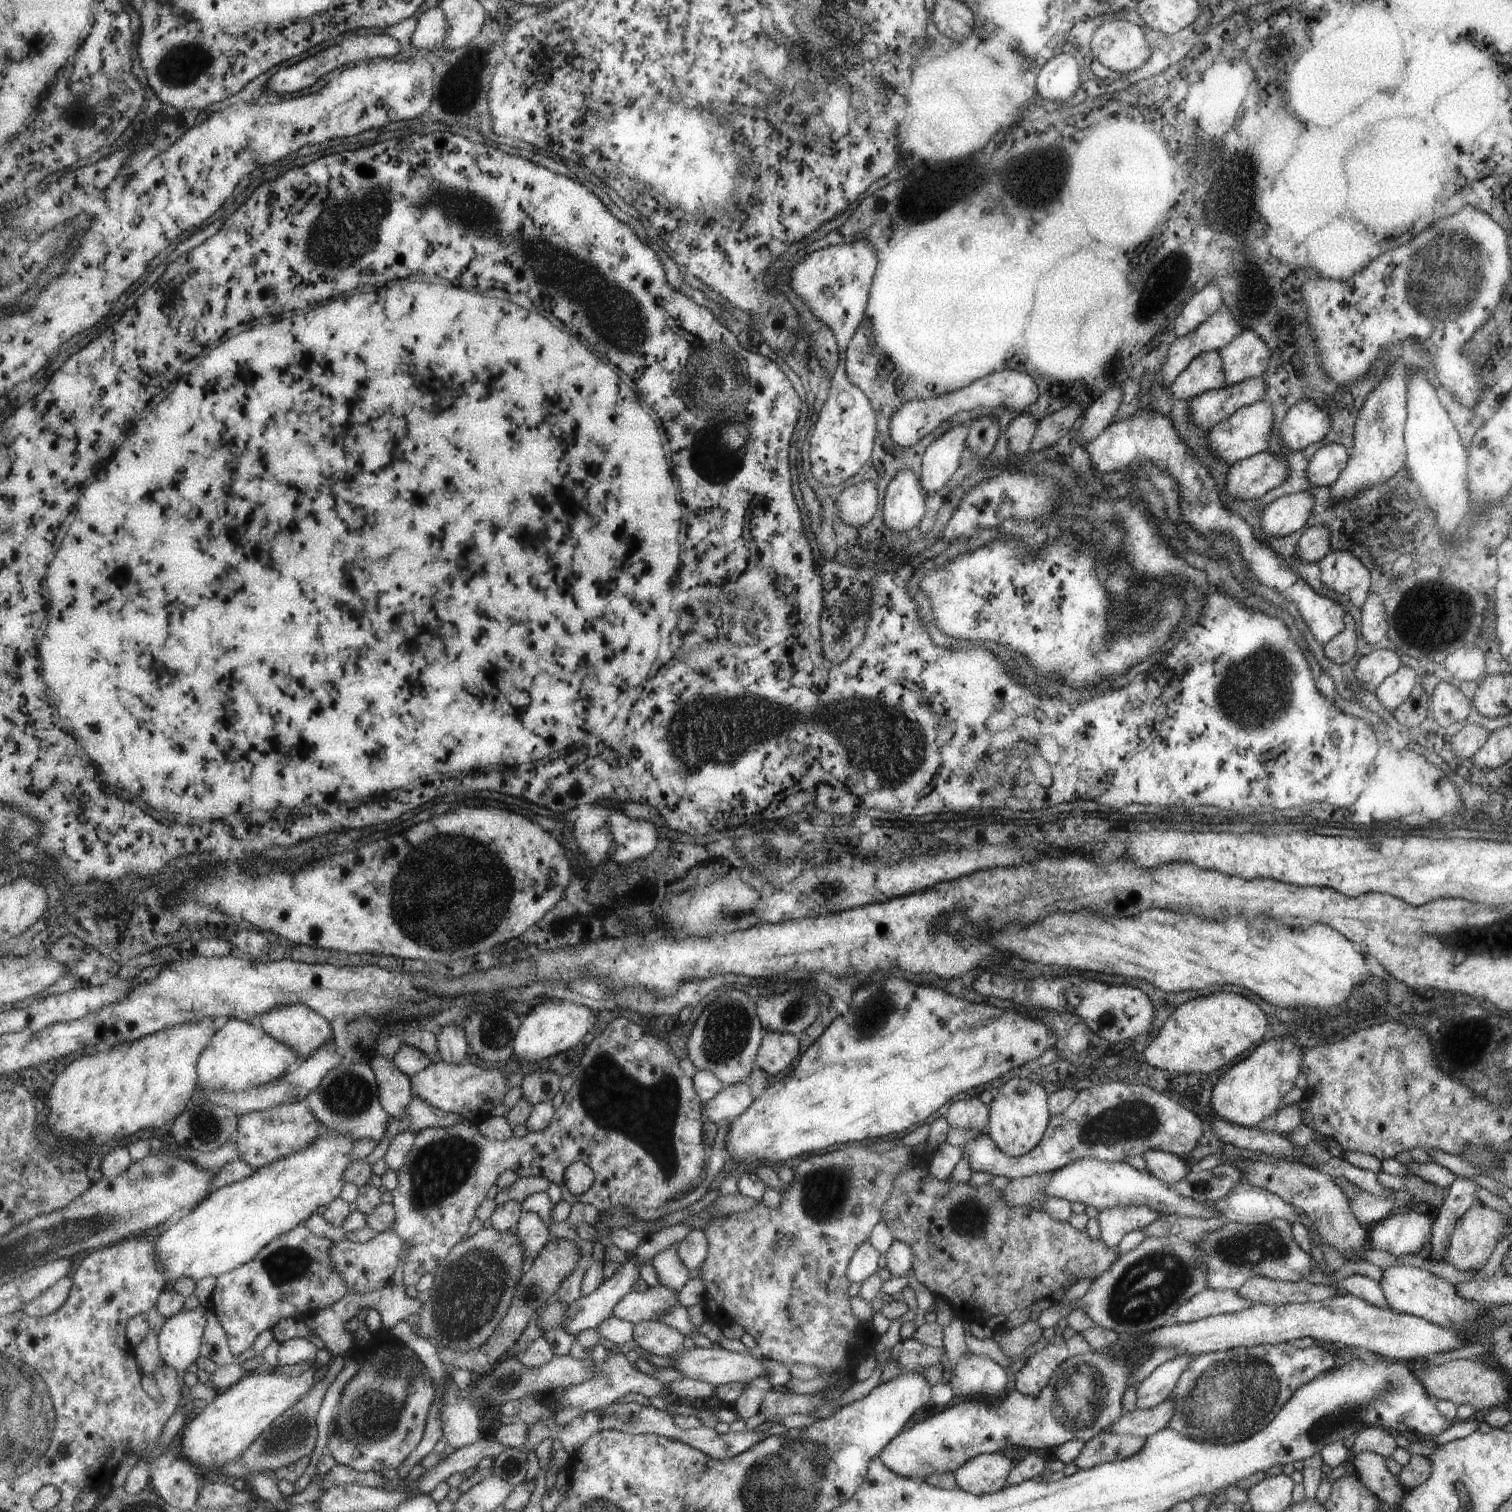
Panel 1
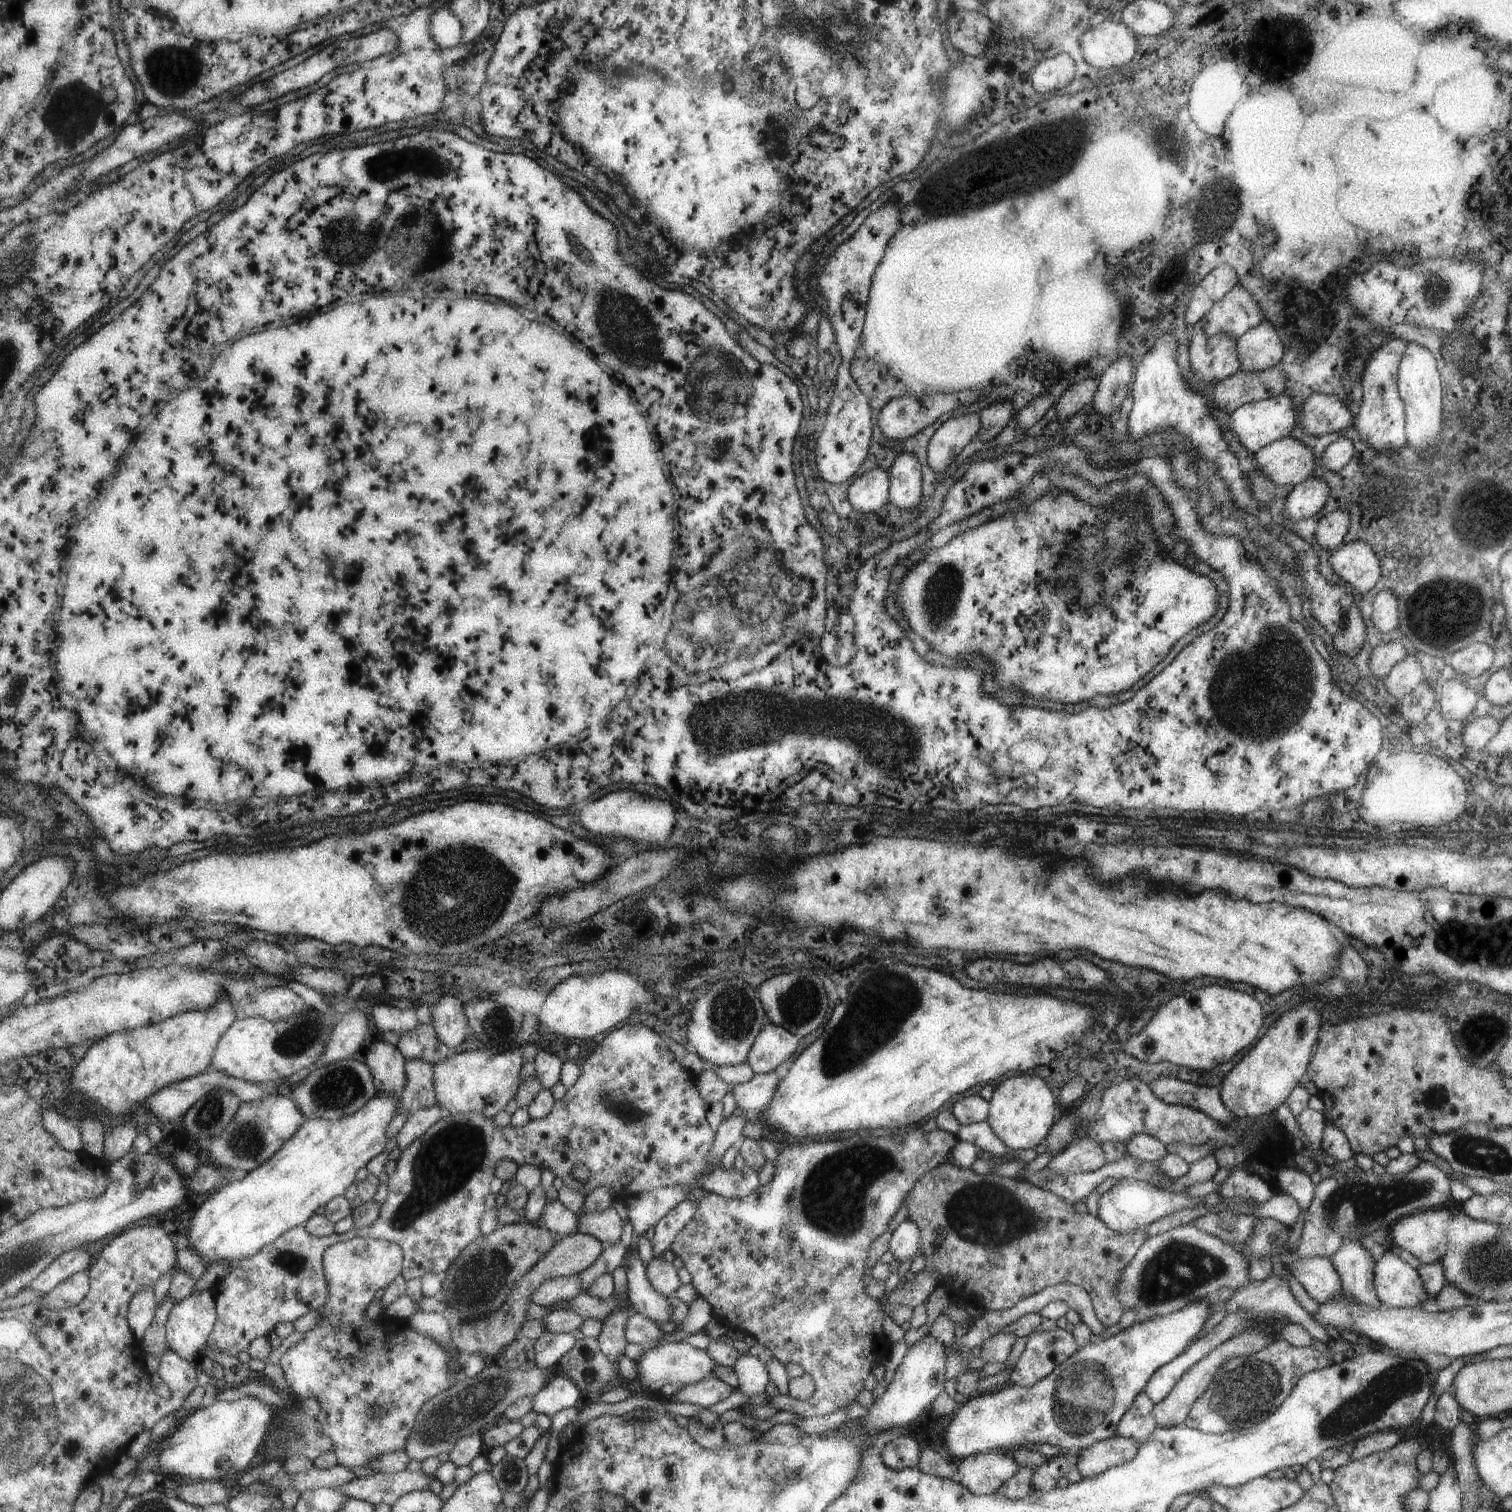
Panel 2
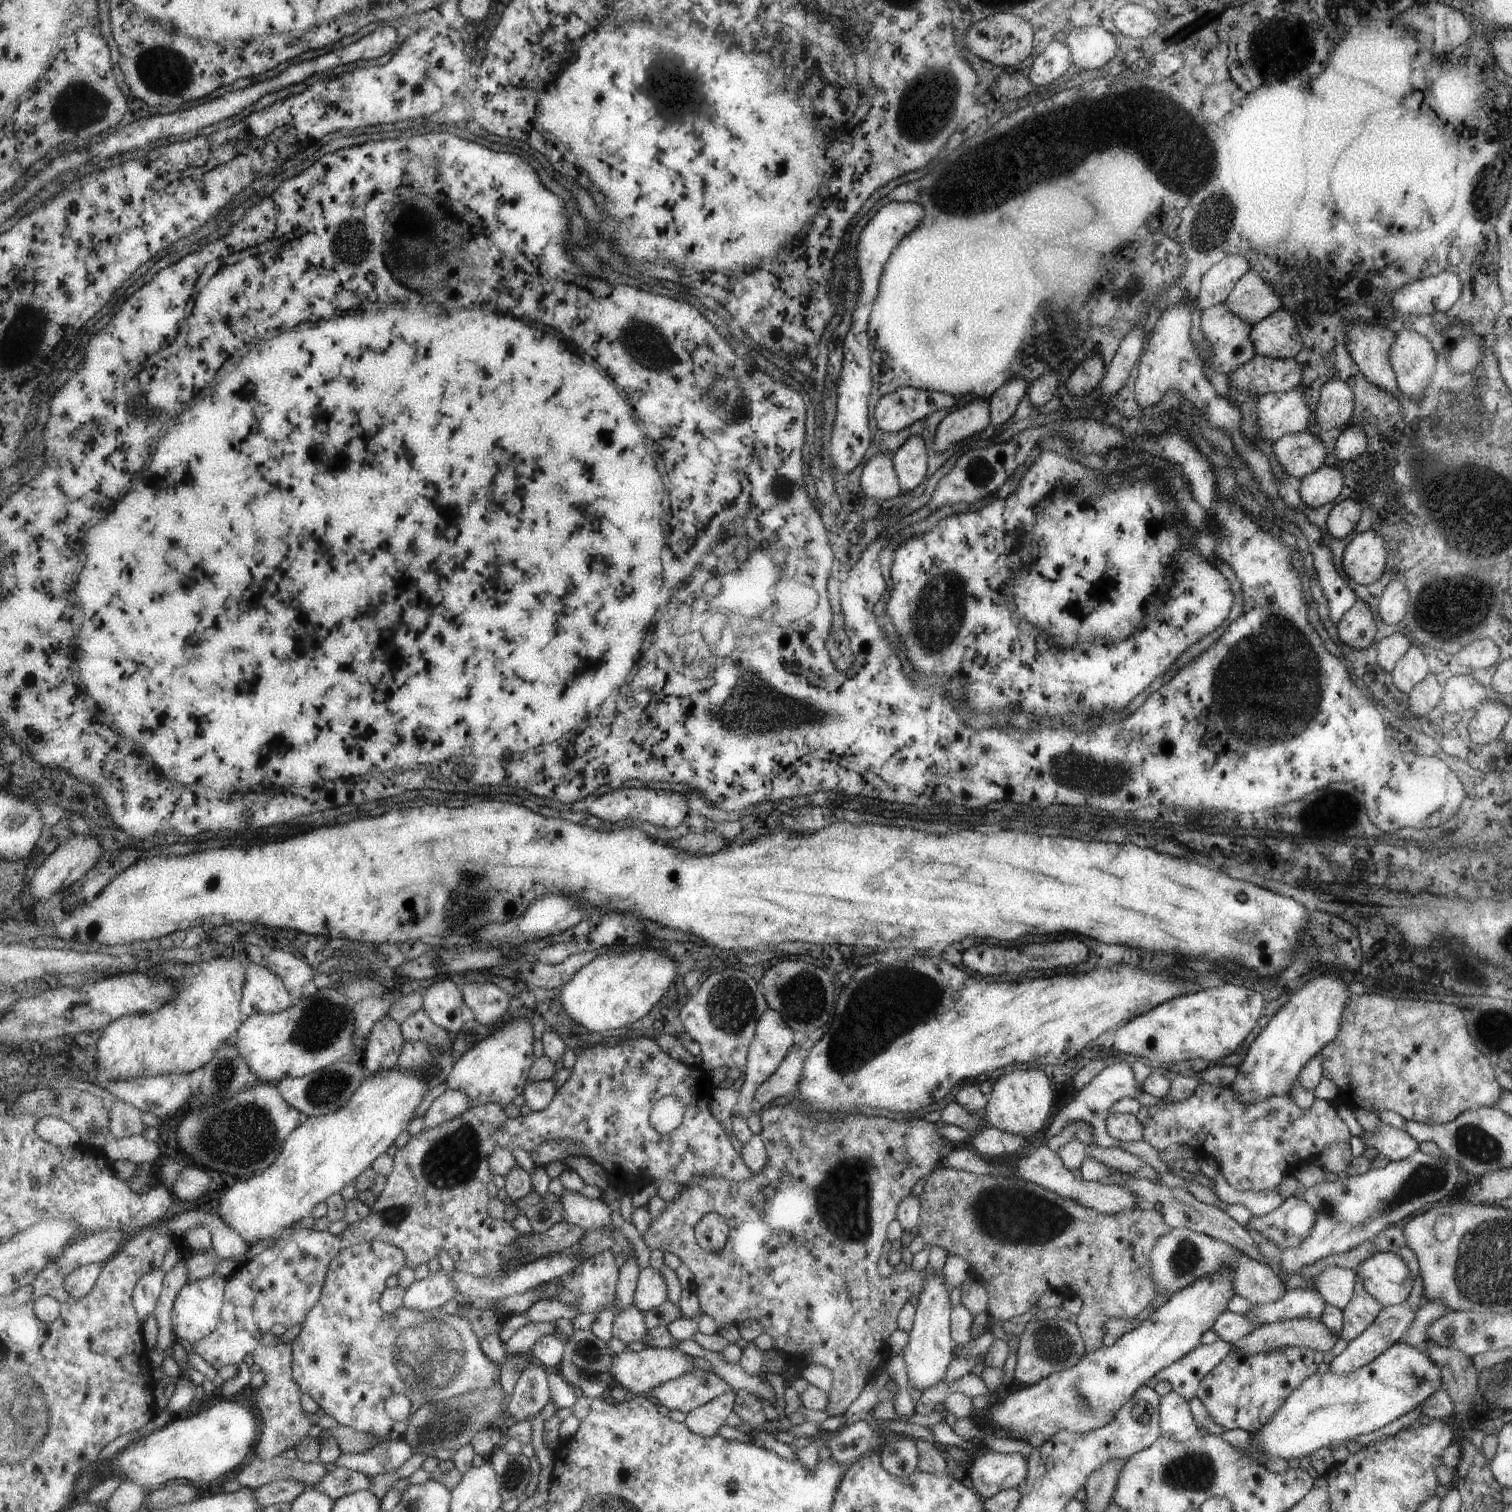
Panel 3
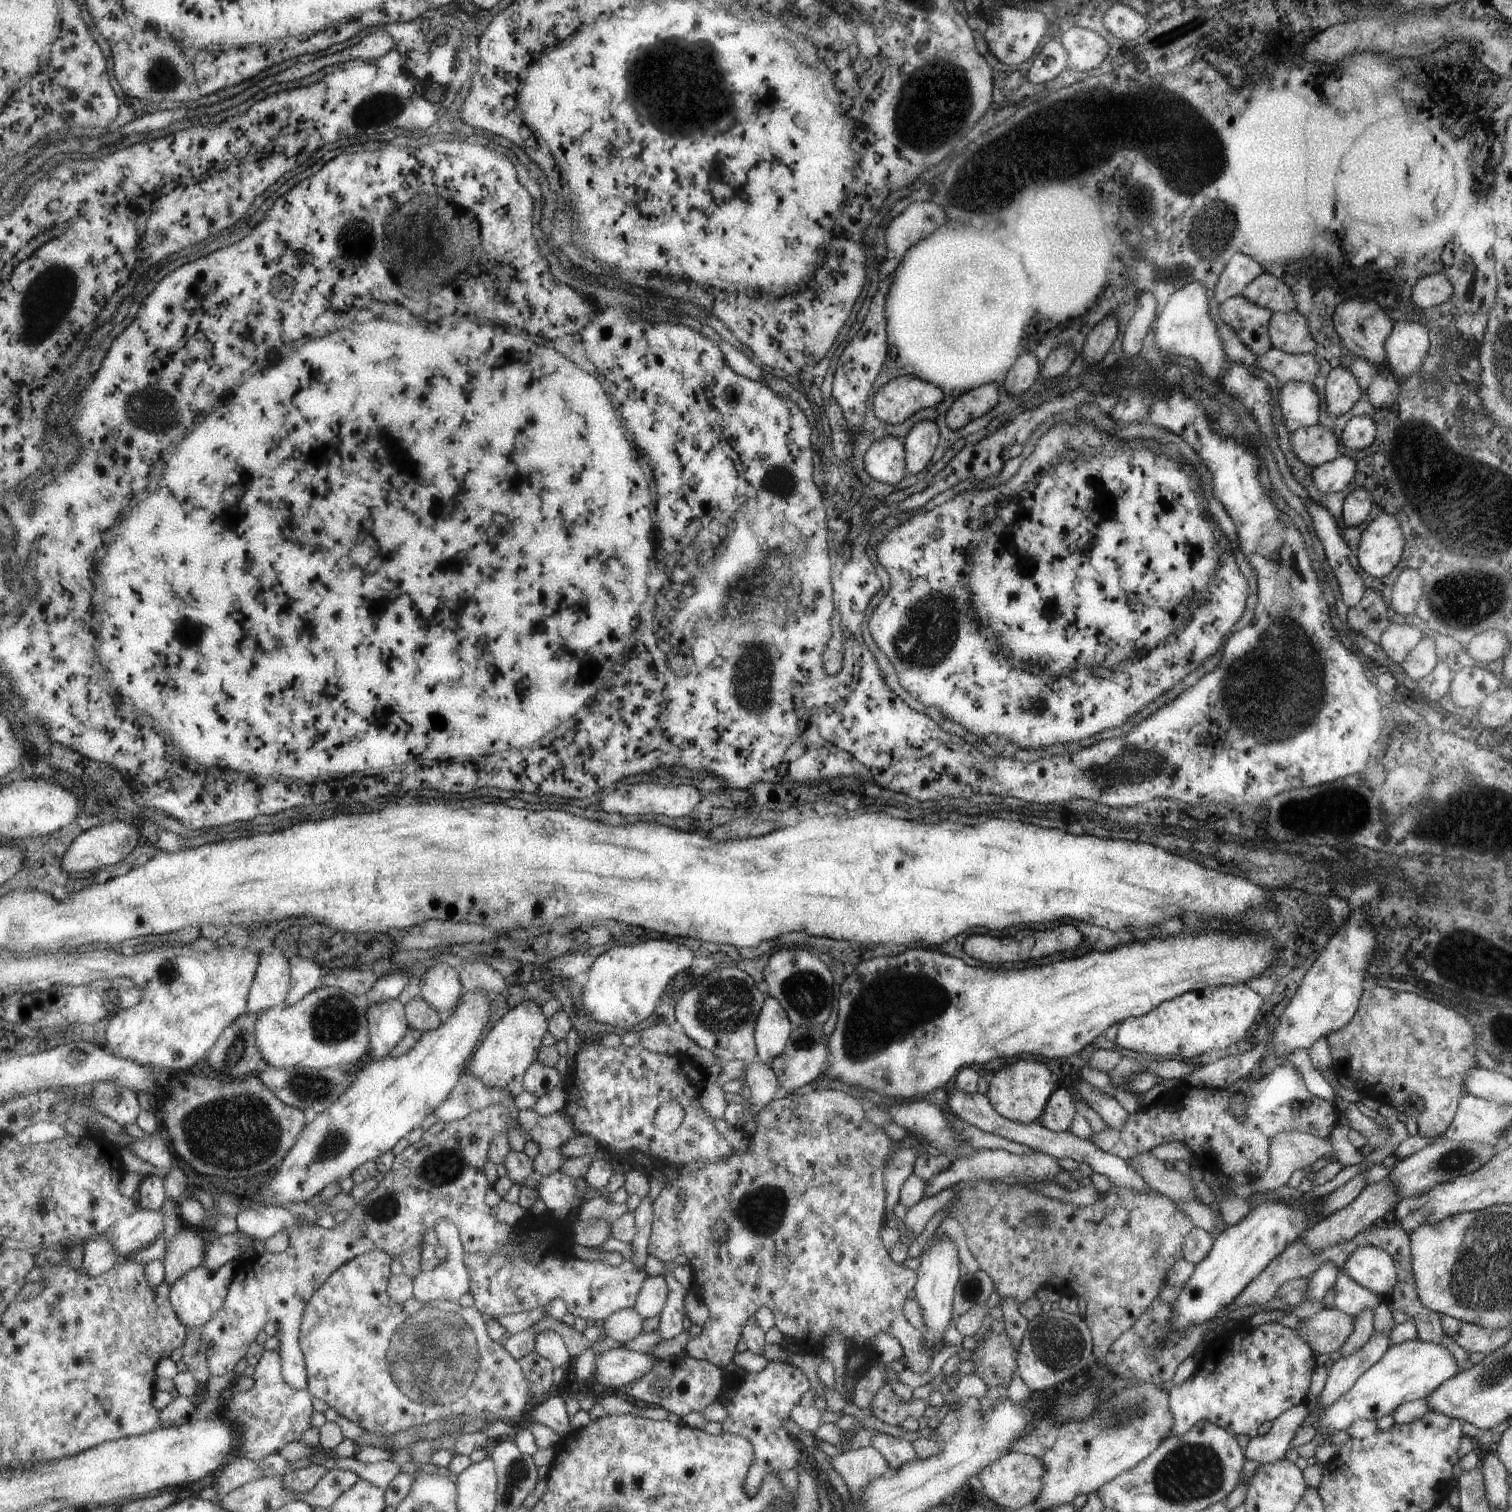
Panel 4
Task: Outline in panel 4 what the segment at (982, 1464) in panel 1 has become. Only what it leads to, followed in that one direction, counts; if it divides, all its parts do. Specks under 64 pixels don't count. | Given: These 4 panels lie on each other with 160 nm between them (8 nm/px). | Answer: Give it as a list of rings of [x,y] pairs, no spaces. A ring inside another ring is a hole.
[[[1008,1451],[1001,1458],[993,1460],[985,1468],[981,1468],[978,1478],[982,1485],[981,1492],[989,1500],[1008,1511],[1032,1504],[1033,1500],[1037,1498],[1037,1494],[1039,1494],[1044,1475],[1040,1460],[1024,1453]]]

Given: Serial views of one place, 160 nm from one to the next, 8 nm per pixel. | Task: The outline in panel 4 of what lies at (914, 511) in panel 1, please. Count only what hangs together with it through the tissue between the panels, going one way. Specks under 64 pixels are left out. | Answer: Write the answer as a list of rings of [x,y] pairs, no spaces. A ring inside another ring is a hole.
[[[917,421],[902,439],[904,446],[904,465],[909,474],[923,470],[935,450],[938,439],[938,428],[935,421]]]

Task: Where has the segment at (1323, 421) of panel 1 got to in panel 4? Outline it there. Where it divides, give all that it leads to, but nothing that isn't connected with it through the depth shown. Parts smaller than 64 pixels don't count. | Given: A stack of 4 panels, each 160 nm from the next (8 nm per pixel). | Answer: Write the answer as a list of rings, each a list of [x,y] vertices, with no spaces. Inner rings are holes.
[[[1339,365],[1330,371],[1325,385],[1324,412],[1332,417],[1341,416],[1361,398],[1358,380],[1348,367]]]

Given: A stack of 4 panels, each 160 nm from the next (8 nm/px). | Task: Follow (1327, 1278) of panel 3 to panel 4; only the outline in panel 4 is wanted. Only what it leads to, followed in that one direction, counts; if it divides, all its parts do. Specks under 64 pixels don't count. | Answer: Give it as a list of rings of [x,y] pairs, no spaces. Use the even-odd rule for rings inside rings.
[[[1342,1271],[1335,1276],[1331,1290],[1335,1296],[1334,1309],[1347,1314],[1347,1316],[1355,1316],[1365,1308],[1375,1308],[1381,1301],[1369,1290],[1358,1286]]]

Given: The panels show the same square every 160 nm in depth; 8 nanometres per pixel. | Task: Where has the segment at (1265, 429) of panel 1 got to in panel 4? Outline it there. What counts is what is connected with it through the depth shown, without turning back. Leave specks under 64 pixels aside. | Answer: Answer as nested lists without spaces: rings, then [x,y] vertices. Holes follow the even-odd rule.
[[[1306,382],[1283,384],[1277,394],[1277,409],[1280,410],[1282,420],[1290,431],[1317,425],[1323,411],[1319,406],[1315,387]]]

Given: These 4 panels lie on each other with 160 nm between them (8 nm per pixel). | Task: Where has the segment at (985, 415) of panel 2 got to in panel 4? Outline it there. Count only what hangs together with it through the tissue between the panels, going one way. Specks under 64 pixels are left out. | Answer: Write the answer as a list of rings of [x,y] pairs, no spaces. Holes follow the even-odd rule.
[[[1021,352],[1019,360],[1011,364],[1011,372],[1007,372],[1007,380],[1003,382],[1003,386],[1009,394],[1019,397],[1035,382],[1039,367],[1036,356],[1033,356],[1031,352]]]

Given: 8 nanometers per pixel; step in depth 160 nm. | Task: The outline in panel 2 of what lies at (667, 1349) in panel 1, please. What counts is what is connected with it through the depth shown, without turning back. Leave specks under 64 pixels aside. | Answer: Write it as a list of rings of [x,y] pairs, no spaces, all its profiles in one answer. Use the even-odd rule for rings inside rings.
[[[635,1313],[628,1320],[626,1337],[629,1342],[641,1345],[645,1350],[653,1349],[666,1334],[669,1327],[657,1324],[644,1314]]]

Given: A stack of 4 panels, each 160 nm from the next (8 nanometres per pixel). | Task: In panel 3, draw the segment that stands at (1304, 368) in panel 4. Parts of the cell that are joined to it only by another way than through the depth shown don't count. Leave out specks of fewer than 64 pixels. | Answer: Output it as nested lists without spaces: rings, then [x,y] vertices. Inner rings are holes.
[[[1255,354],[1229,374],[1229,383],[1236,389],[1246,389],[1259,397],[1296,389],[1301,378],[1301,366],[1294,358],[1274,359]]]

